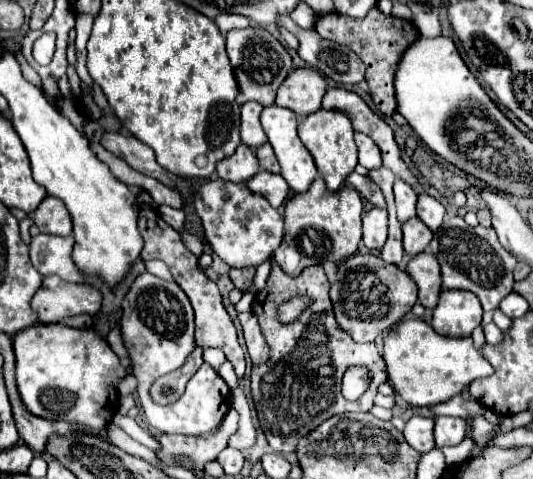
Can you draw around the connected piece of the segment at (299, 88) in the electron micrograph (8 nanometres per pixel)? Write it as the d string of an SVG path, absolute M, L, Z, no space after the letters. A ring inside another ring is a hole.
M295 68L279 86L275 104L293 110L297 116L309 116L321 108L325 80L311 68Z

